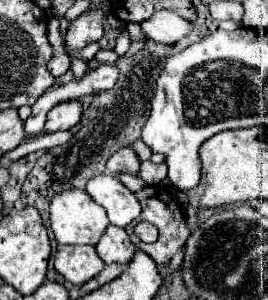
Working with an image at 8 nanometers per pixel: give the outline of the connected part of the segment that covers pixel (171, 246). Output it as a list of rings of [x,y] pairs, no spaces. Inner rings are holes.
[[[155,185],[155,187],[147,187],[147,189],[143,189],[143,191],[135,193],[135,195],[137,195],[137,199],[139,199],[141,207],[143,207],[143,213],[141,213],[141,217],[137,217],[137,221],[129,223],[129,225],[125,227],[125,231],[127,231],[127,235],[131,237],[133,245],[139,247],[141,251],[145,251],[157,265],[161,265],[161,263],[169,263],[169,259],[171,259],[171,257],[185,245],[187,237],[191,235],[189,227],[185,225],[183,211],[181,211],[181,207],[169,197],[169,193],[167,193],[163,187],[159,187],[159,185]],[[139,221],[149,221],[149,223],[153,223],[153,225],[159,229],[159,239],[157,239],[155,243],[149,245],[149,243],[143,243],[139,237],[135,237],[133,227],[135,227]]]

